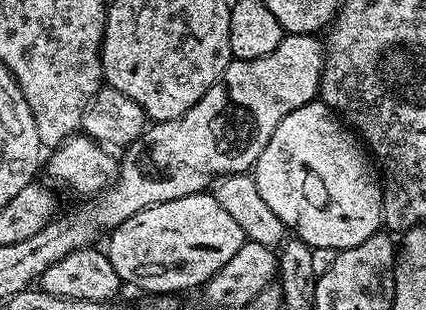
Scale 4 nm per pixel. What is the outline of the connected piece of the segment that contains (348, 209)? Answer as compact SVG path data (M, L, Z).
M319 98L306 106L298 106L298 110L286 114L286 118L278 122L278 130L270 134L266 150L262 150L255 162L254 179L266 206L282 218L285 229L296 231L293 232L295 239L306 242L311 249L332 247L341 250L358 246L381 231L384 190L377 165L355 131Z

